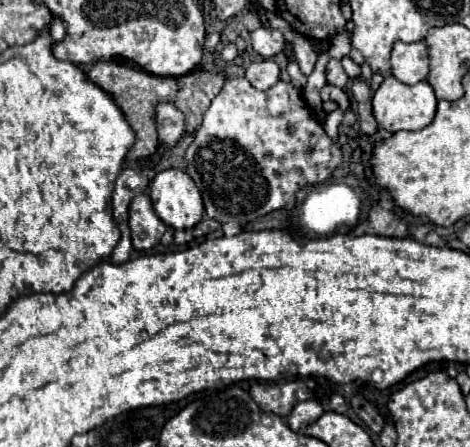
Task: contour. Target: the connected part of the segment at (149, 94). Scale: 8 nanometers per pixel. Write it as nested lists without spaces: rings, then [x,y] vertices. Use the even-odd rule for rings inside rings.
[[[98,61],[88,71],[88,79],[92,83],[96,83],[102,91],[106,91],[116,101],[116,105],[124,113],[126,121],[134,129],[136,143],[128,151],[126,159],[134,161],[134,159],[150,157],[158,147],[158,133],[156,133],[156,123],[154,123],[154,107],[158,103],[162,103],[162,101],[174,101],[174,95],[178,93],[178,85],[176,85],[174,77],[156,77],[156,75],[146,73],[146,71],[126,67],[126,65],[114,63],[114,61]]]

